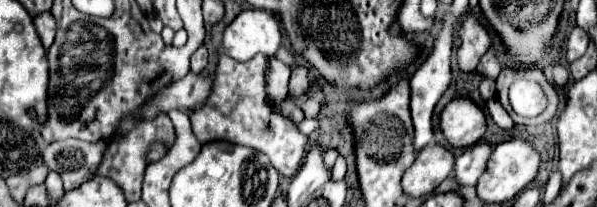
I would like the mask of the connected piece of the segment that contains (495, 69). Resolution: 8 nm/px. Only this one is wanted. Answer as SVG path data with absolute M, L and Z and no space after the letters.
M487 51L487 53L481 57L481 63L479 63L477 71L481 71L481 73L487 75L487 77L493 77L493 79L501 73L501 63L499 63L499 59L493 55L493 51Z

